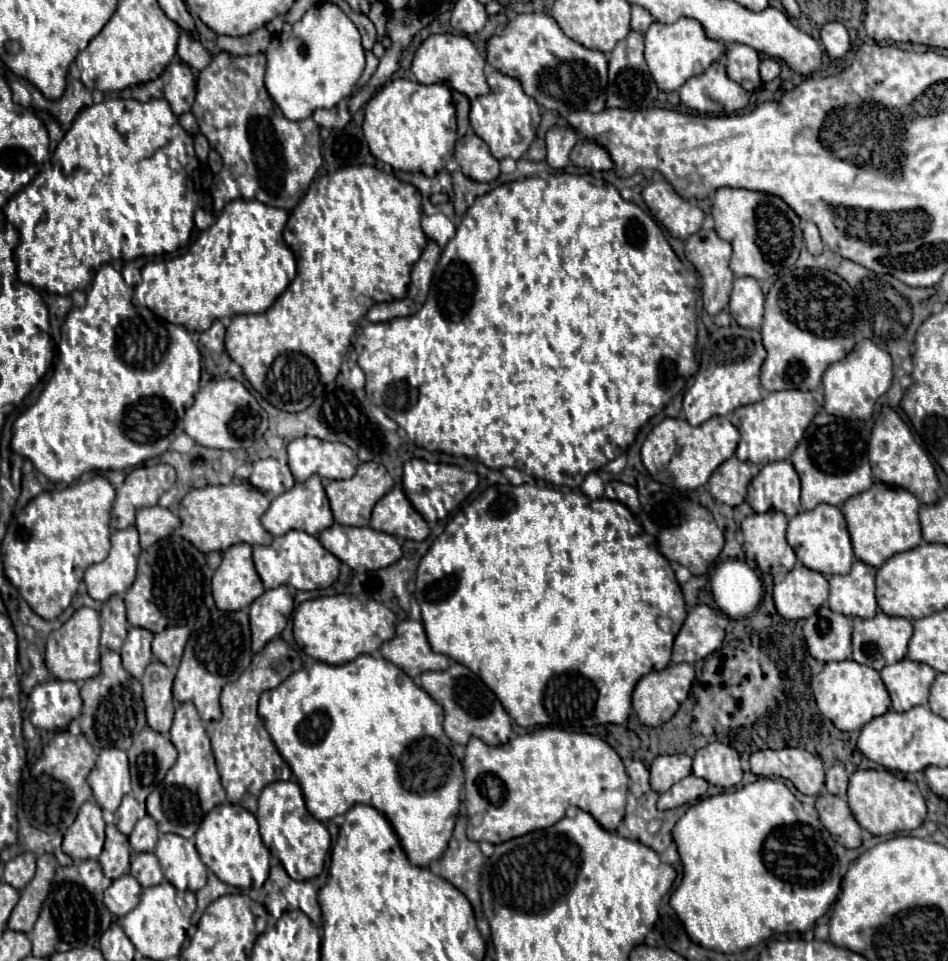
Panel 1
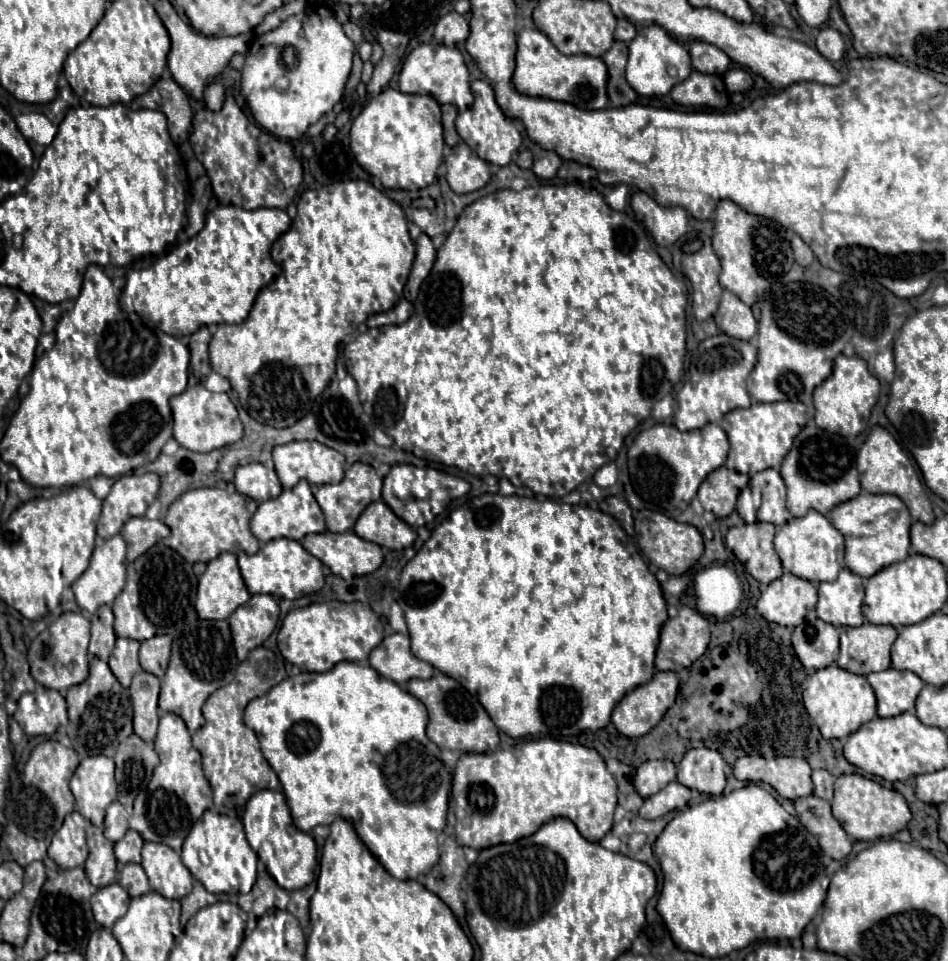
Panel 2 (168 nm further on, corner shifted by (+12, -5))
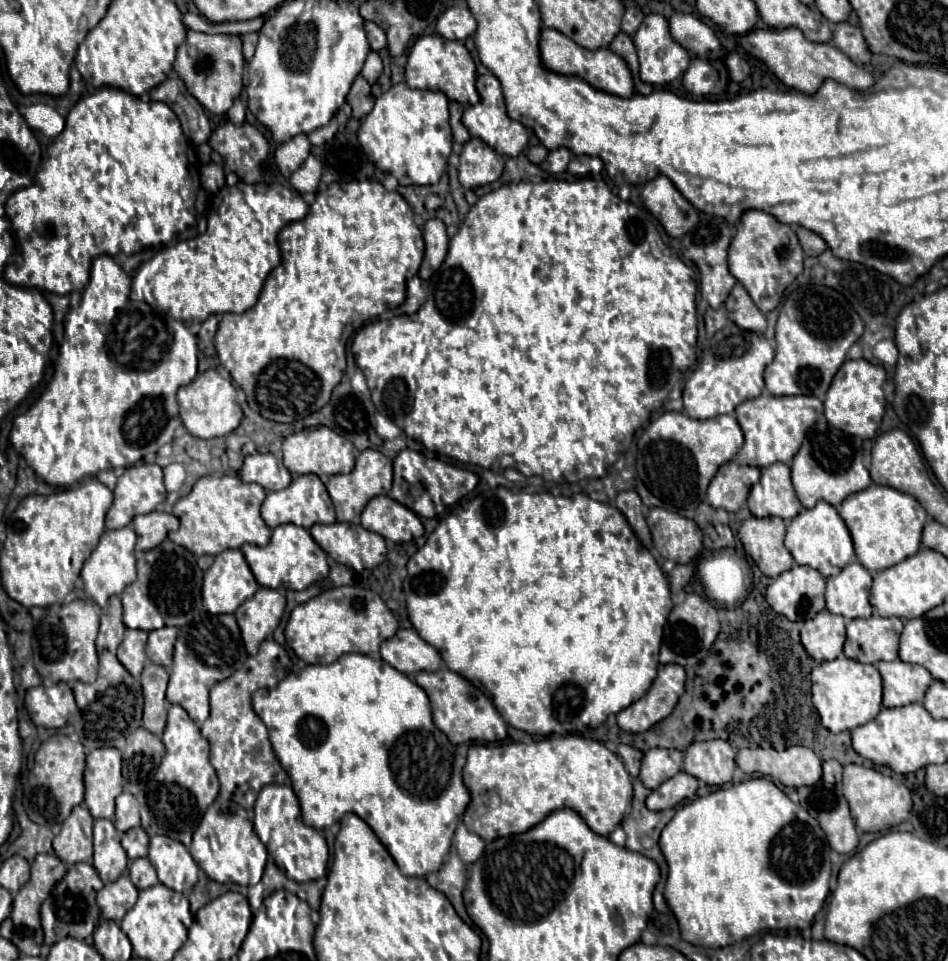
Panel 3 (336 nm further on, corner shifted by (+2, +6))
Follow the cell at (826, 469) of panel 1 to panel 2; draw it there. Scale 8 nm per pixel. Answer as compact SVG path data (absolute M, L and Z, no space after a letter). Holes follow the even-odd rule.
M810 421L808 427L804 427L804 431L800 431L794 439L792 451L786 455L780 473L788 489L786 505L794 517L806 515L808 509L826 513L838 503L844 503L860 493L854 449L844 437L816 427L814 421Z

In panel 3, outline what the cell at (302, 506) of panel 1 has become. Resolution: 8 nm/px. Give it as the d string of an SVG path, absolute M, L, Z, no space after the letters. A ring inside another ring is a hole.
M315 474L294 476L290 486L286 486L282 492L268 492L266 500L262 502L262 518L270 528L276 528L278 524L286 524L286 522L292 522L302 528L310 528L314 524L334 524L336 522L330 496L322 480Z

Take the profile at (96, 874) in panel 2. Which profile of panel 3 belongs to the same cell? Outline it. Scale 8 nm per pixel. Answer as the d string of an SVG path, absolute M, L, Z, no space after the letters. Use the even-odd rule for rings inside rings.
M94 820L94 868L106 882L118 880L128 866L128 856L120 846L120 834L112 820Z

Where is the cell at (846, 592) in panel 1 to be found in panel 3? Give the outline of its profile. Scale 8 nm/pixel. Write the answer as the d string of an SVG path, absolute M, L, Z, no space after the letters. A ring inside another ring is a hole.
M852 562L846 568L842 568L840 574L830 576L826 580L826 608L832 614L840 614L844 618L868 618L872 614L872 606L868 602L870 586L872 586L870 572L860 562Z

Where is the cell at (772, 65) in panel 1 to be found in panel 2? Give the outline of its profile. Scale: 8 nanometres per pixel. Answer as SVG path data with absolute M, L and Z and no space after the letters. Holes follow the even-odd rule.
M734 65L730 71L724 73L724 83L726 83L726 89L730 93L734 93L734 91L742 91L744 93L754 85L754 79L744 67Z

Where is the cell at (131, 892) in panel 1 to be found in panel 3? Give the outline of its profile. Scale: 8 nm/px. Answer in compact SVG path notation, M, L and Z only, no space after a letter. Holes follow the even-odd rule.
M120 876L116 882L104 884L104 888L96 894L98 908L106 920L120 922L124 914L136 904L138 890L128 876Z

